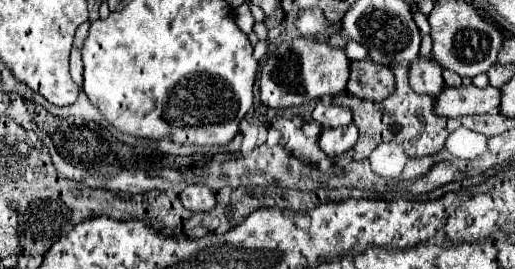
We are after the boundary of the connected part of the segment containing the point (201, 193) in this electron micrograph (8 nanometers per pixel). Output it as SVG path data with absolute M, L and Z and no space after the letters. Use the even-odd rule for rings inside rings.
M189 185L181 193L181 201L189 211L211 211L215 207L215 193L207 185Z

